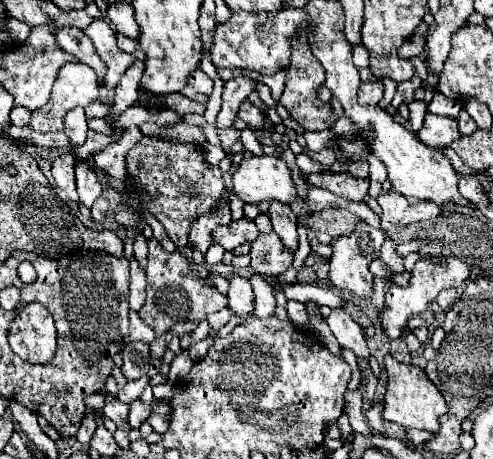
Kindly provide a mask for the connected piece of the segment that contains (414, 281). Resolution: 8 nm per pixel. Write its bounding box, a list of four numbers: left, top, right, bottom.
[379,257,469,339]

